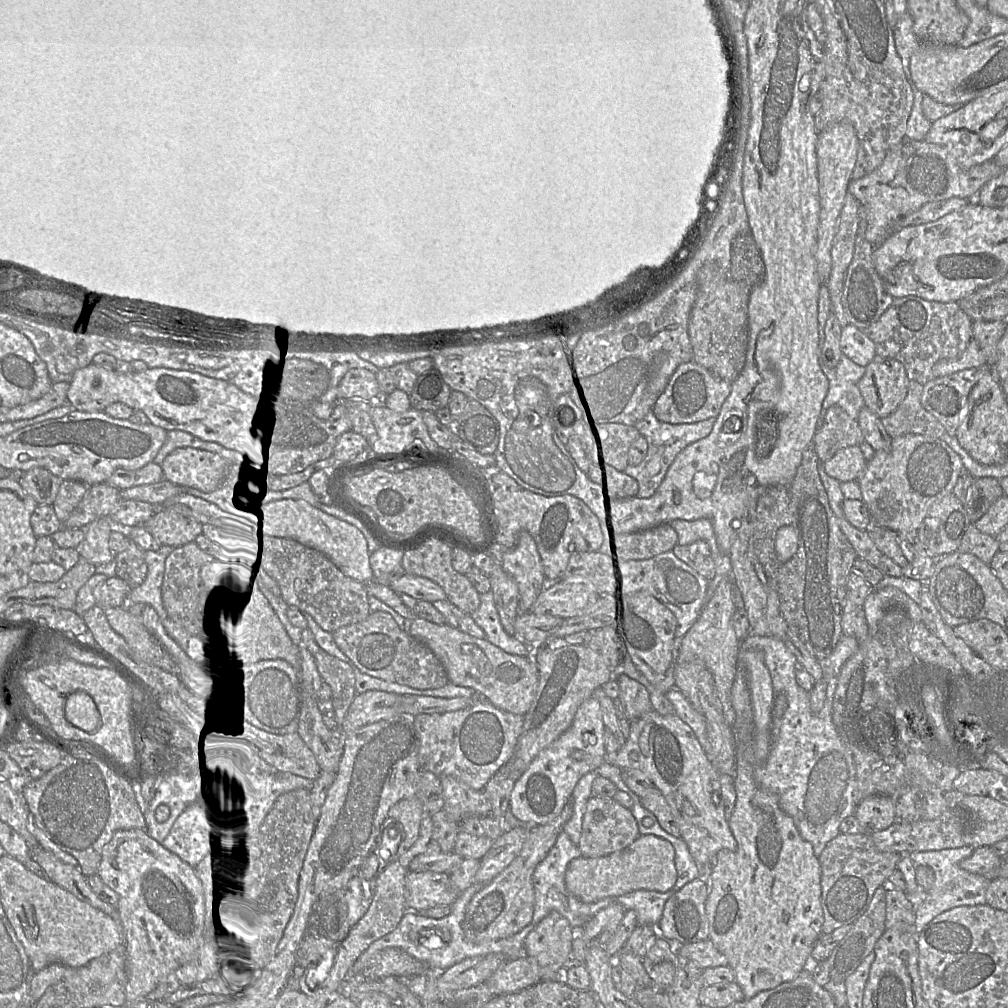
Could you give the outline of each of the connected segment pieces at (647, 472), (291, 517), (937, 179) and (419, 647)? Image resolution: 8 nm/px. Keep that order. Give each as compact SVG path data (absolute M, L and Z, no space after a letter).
M653 410L640 420L634 427L640 435L647 439L648 453L639 465L628 465L624 469L629 476L638 481L639 491L637 496L640 498L651 497L664 480L677 455L694 442L706 438L711 433L715 421L716 418L712 417L696 423L670 424L660 421Z
M269 498L255 505L247 515L253 533L290 538L326 556L345 576L367 584L373 581L367 540L354 525L340 520L301 499Z
M904 136L903 140L887 153L880 167L865 177L851 180L847 192L851 193L861 206L863 214L861 222L862 235L876 247L893 232L897 231L896 224L904 216L917 211L929 202L947 200L952 197L974 199L979 190L989 180L999 176L1002 171L1002 168L993 160L975 165L969 169L962 169L956 164L946 147L925 140L909 140Z
M371 612L364 620L343 626L332 633L338 648L369 676L416 689L437 689L449 683L447 672L435 654L401 630L385 612Z

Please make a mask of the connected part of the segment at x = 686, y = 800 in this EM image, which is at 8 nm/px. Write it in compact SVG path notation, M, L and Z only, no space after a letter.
M652 710L630 722L627 741L615 753L605 755L605 761L621 769L640 770L652 781L669 804L679 826L681 838L698 864L715 862L717 853L722 849L731 851L737 849L737 841L725 818L720 774L708 759L693 729L676 714L661 715L656 710Z

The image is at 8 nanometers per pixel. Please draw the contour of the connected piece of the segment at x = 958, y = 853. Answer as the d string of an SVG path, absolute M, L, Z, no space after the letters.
M964 845L959 848L906 853L909 854L915 867L929 866L935 875L932 888L927 892L922 892L922 896L913 901L915 912L914 933L916 937L928 923L944 911L959 906L986 904L985 893L991 880L983 875L966 871L959 865L960 861L970 856L973 850L974 848Z

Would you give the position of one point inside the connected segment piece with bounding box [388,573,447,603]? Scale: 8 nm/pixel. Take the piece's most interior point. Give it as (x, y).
(419, 588)

